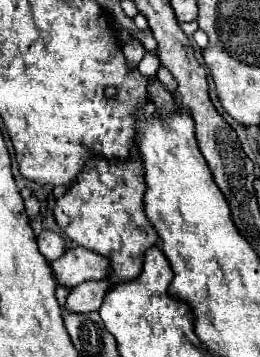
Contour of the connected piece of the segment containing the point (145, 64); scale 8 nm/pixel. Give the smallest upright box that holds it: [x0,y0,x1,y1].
[138,52,160,77]

